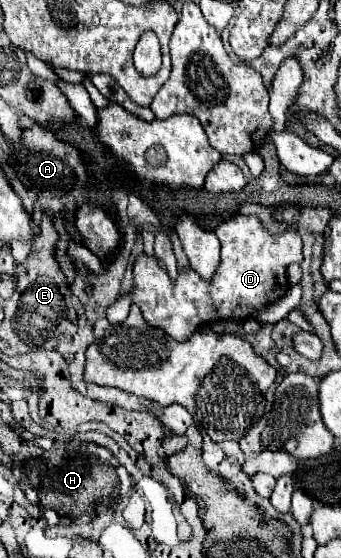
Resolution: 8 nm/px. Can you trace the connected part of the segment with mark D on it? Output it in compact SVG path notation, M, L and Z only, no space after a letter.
M232 215L230 219L220 221L214 227L216 237L220 239L222 245L222 261L214 273L212 279L202 279L194 269L186 267L178 273L176 281L168 279L168 271L164 267L158 265L158 261L154 257L148 255L138 255L134 261L134 269L132 269L132 289L128 293L122 293L108 309L106 309L106 319L110 323L122 323L122 319L126 319L130 305L138 305L142 309L144 319L154 325L154 327L162 327L170 337L178 339L178 341L186 341L194 329L202 323L212 323L218 319L232 319L232 321L246 321L254 315L254 311L282 299L286 295L286 291L290 289L290 281L288 281L288 265L292 263L300 263L302 261L302 237L294 227L288 227L284 233L272 235L270 231L264 229L262 221L258 217L244 217L244 215Z

